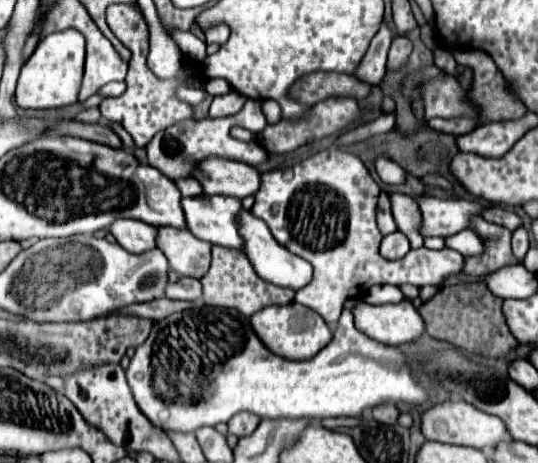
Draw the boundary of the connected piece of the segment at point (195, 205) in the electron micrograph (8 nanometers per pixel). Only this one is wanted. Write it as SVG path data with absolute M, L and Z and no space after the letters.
M196 196L196 198L182 198L182 208L186 214L186 228L200 240L210 244L218 244L232 250L244 250L244 240L240 234L240 210L242 202L232 196Z

